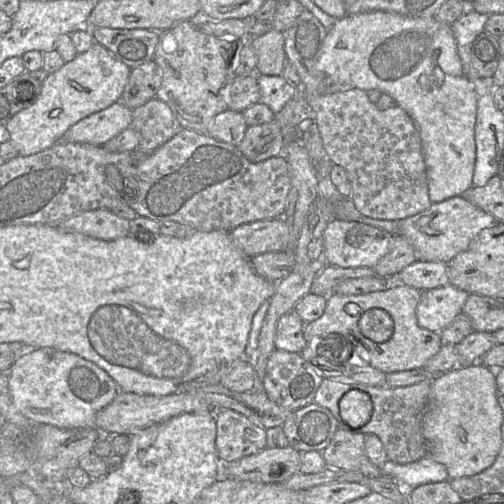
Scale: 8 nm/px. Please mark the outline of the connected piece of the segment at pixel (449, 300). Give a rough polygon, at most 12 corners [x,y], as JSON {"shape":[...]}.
{"shape":[[451,284],[422,291],[418,325],[439,333],[468,292]]}

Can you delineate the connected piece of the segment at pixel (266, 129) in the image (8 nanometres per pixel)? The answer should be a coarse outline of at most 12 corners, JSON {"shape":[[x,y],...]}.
{"shape":[[274,121],[248,126],[238,148],[254,163],[281,155]]}

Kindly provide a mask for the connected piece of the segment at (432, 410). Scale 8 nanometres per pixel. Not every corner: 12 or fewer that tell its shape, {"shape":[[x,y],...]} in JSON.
{"shape":[[494,369],[431,381],[422,434],[449,479],[502,446]]}

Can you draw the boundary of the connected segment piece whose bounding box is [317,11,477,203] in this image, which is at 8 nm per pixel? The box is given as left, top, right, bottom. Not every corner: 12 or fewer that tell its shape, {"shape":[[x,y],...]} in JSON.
{"shape":[[346,14],[317,69],[386,93],[432,203],[471,188],[477,94],[450,25]]}

